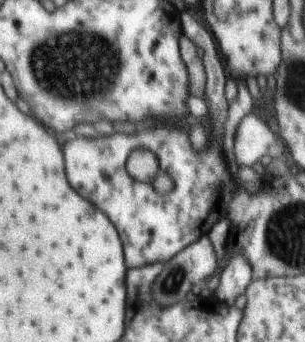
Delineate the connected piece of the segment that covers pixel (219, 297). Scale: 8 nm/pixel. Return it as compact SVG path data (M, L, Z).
M240 253L236 254L223 265L213 299L227 306L234 306L236 299L245 293L252 279L251 265L247 258Z

